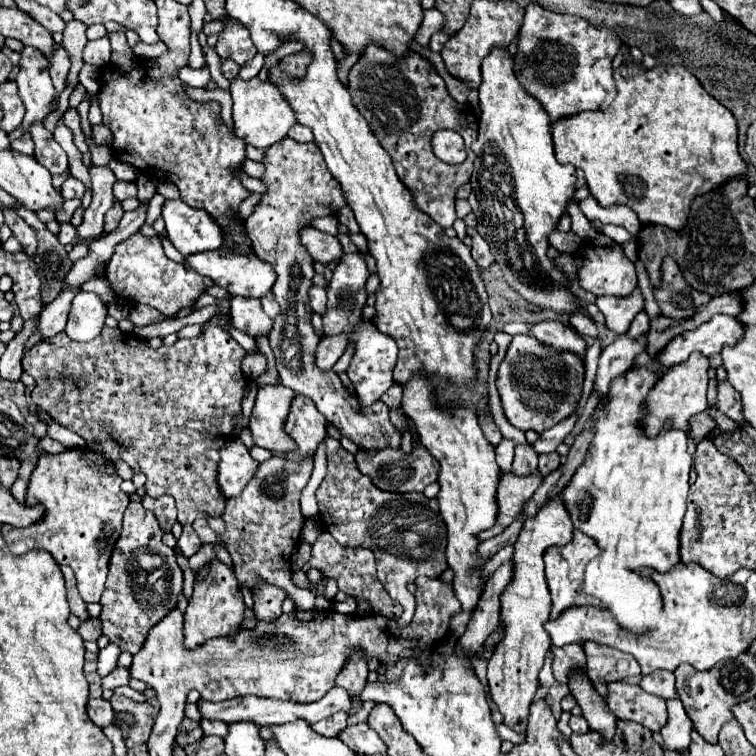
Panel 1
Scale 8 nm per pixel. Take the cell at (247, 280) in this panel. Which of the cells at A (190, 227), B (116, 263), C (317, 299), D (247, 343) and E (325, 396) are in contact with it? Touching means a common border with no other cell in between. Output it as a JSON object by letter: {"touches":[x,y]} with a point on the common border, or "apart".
{"A":{"touches":[205,250]},"B":{"touches":[193,270]},"C":"apart","D":"apart","E":{"touches":[270,265]}}

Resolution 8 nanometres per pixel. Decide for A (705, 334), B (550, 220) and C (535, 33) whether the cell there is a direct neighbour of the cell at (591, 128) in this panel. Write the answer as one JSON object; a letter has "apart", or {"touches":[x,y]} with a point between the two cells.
{"A":"apart","B":{"touches":[555,153]},"C":{"touches":[597,109]}}

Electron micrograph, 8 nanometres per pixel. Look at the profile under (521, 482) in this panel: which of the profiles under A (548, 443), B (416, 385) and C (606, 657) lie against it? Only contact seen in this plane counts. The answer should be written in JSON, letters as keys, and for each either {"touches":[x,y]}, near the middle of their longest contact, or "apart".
{"A":"apart","B":{"touches":[497,509]},"C":"apart"}

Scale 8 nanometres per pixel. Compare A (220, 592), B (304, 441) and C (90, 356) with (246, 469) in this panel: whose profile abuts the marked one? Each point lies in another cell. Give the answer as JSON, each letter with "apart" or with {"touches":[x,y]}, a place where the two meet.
{"A":"apart","B":"apart","C":{"touches":[218,468]}}

